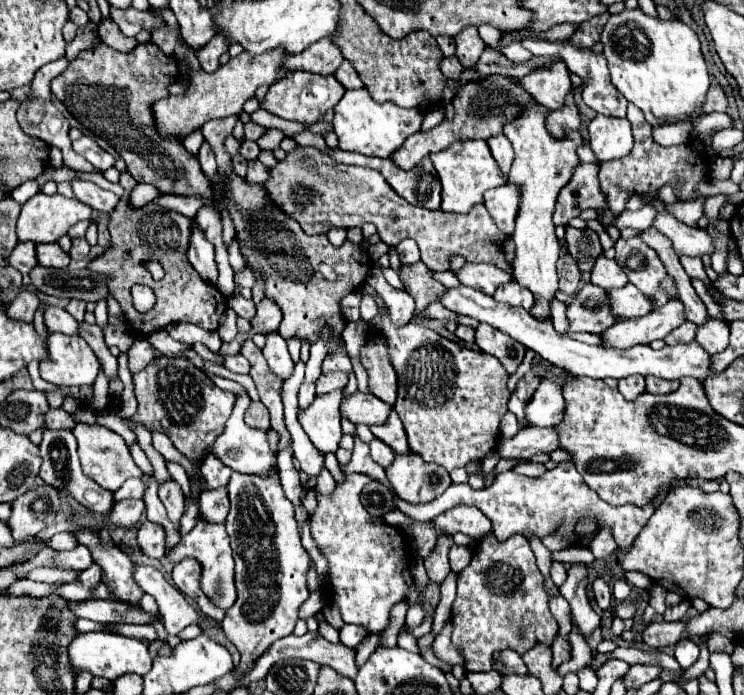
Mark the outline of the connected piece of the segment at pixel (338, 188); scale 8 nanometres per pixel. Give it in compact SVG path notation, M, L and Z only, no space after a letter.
M299 147L293 153L287 155L287 159L279 161L277 167L269 169L271 179L265 183L265 189L269 191L269 197L285 211L289 213L293 219L297 219L303 227L303 231L307 235L313 233L327 233L331 225L335 227L361 227L363 223L373 223L377 227L377 233L381 237L381 241L385 241L387 245L397 245L399 241L411 237L417 241L419 249L421 249L421 261L433 269L433 271L447 271L449 269L449 257L451 255L461 255L465 257L469 263L493 263L505 271L513 271L511 263L515 257L515 245L507 243L507 235L503 235L493 219L489 217L485 205L477 205L473 207L473 211L461 215L461 213L445 213L441 209L437 211L429 211L429 209L421 209L415 205L409 205L405 199L401 199L401 195L397 195L393 191L393 187L379 175L379 171L373 169L365 169L365 167L355 167L355 165L343 165L333 161L327 153L321 153L313 147Z

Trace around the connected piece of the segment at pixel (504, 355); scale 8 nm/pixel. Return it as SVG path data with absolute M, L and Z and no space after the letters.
M481 323L475 329L475 341L481 347L481 351L495 355L497 359L501 359L501 363L505 365L505 369L511 373L515 373L517 365L523 361L525 357L525 347L521 347L521 343L517 343L517 339L509 339L509 335L497 331L495 327L489 327L485 323Z

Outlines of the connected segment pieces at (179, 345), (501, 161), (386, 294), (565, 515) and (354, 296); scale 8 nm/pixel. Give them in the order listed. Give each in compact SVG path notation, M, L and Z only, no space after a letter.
M157 331L153 337L149 335L149 343L151 343L157 351L161 351L161 353L173 353L173 355L181 355L181 353L185 353L185 351L191 349L189 343L173 339L167 331Z
M497 135L497 137L487 139L487 143L489 143L493 159L497 161L501 173L509 175L509 167L513 163L513 147L511 147L509 139L505 139L505 135Z
M377 267L371 269L371 275L369 275L367 283L369 283L369 285L377 291L377 295L385 301L385 305L387 305L387 309L389 309L389 319L391 319L391 323L393 323L395 327L403 327L403 325L407 325L407 323L411 321L413 309L415 309L415 301L413 301L413 297L411 297L409 293L405 293L405 291L401 291L401 289L393 289L393 287L385 281L383 273L381 273Z
M571 461L559 463L555 469L547 469L541 477L525 477L517 473L499 473L495 481L489 487L483 489L471 489L467 483L451 485L443 495L433 499L433 503L405 503L395 495L395 505L405 515L413 515L417 521L429 521L441 515L443 511L449 511L457 505L473 505L479 507L491 521L493 521L493 535L499 541L505 541L513 533L521 533L527 539L533 535L543 539L547 535L561 535L571 547L587 547L589 539L597 535L597 531L609 527L613 533L615 543L619 549L629 549L633 539L639 535L647 519L653 515L655 507L665 499L665 491L653 499L653 503L647 503L645 507L633 507L633 503L613 507L611 503L605 503L593 489L585 487L585 481L577 473L575 465Z
M353 291L353 293L345 295L345 297L341 299L341 317L343 317L345 309L351 309L351 307L359 307L359 303L361 303L361 293L359 293L359 291Z

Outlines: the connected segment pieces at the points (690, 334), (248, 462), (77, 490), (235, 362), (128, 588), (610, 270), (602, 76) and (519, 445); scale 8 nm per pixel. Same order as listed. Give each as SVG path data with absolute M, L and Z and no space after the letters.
M685 321L683 325L679 325L677 329L673 329L673 331L665 337L665 343L667 343L667 345L675 345L675 343L689 343L689 341L693 341L693 339L695 339L697 329L699 329L699 327L697 327L695 323Z
M237 395L237 403L233 407L233 415L227 421L227 427L223 431L223 435L215 441L215 445L211 447L211 453L215 453L225 465L229 465L233 471L239 473L255 473L255 475L267 475L269 469L277 467L277 459L275 453L269 449L267 445L267 435L265 431L259 429L251 429L249 425L245 425L243 421L243 413L249 407L251 399L247 395Z
M45 431L43 441L41 441L41 457L43 457L43 465L41 465L41 479L55 487L57 491L67 491L77 503L85 505L87 509L95 511L95 513L107 513L111 511L115 497L111 491L99 487L93 479L89 479L87 475L83 475L81 465L79 465L79 457L77 457L77 441L73 437L71 431Z
M243 355L227 357L227 359L225 359L225 367L227 367L229 371L233 371L233 373L243 373L243 375L247 375L249 369L251 369L249 361L247 361Z
M85 529L75 531L75 537L81 545L87 545L91 549L93 559L103 569L101 581L111 589L111 593L119 601L137 603L145 595L141 591L141 587L137 587L137 581L133 579L135 563L123 551L119 551L115 545L113 547L101 547L99 545L99 535L95 535L91 531L85 531Z
M601 253L591 271L591 283L599 285L601 289L615 289L615 287L623 287L627 283L627 275L617 265L615 259L607 259L605 253Z
M525 39L521 43L525 49L529 49L533 55L547 55L553 57L557 55L559 59L565 61L565 65L569 67L571 73L579 75L583 79L583 101L587 107L591 107L593 111L601 113L601 115L611 115L611 117L625 117L627 113L627 99L613 87L613 83L609 83L609 69L605 63L603 55L593 55L591 51L581 51L575 49L571 45L567 45L565 41L559 43L547 43L547 41L533 41L533 39Z
M523 427L511 439L501 439L497 453L503 459L529 459L533 455L551 453L559 447L559 437L553 429L541 427Z

